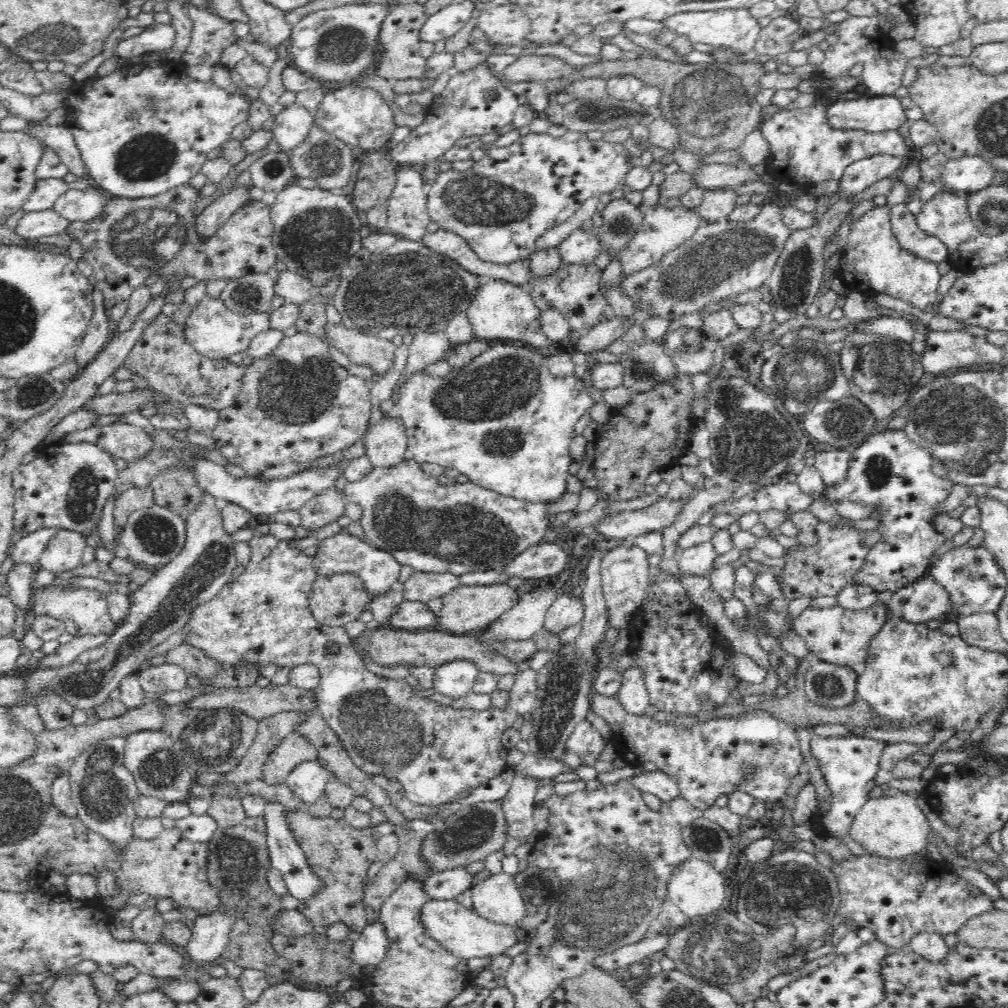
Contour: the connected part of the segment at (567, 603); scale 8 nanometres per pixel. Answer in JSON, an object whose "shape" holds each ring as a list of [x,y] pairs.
{"shape":[[[578,592],[556,594],[544,616],[543,628],[559,633],[568,626],[581,624],[584,613],[585,606]]]}

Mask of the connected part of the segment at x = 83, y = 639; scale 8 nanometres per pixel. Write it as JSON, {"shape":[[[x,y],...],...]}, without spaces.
{"shape":[[[106,633],[75,636],[68,643],[61,644],[54,654],[48,654],[41,660],[35,661],[33,666],[40,669],[68,666],[85,650],[98,648],[98,646],[107,646],[108,642],[110,642],[110,635]]]}

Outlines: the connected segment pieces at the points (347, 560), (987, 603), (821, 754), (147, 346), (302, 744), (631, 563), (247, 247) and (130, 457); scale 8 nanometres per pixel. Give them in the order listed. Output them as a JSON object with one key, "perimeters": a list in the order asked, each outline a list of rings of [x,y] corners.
{"perimeters":[[[[342,532],[322,539],[314,556],[314,567],[318,576],[343,572],[358,573],[358,577],[365,582],[370,598],[376,593],[388,590],[398,580],[402,565],[389,552],[368,545],[358,536]]],[[[967,544],[953,547],[937,557],[937,562],[931,566],[930,575],[935,578],[952,599],[951,618],[975,612],[996,613],[998,605],[1006,592],[1006,579],[994,560],[983,545],[970,547]]],[[[812,734],[810,745],[812,756],[818,760],[823,778],[832,792],[830,804],[820,802],[813,830],[825,836],[848,836],[854,815],[869,798],[865,787],[870,780],[875,780],[882,750],[888,744],[866,738],[827,738]]],[[[160,314],[150,326],[144,330],[134,348],[130,351],[124,365],[132,373],[143,377],[149,383],[149,387],[170,397],[170,400],[177,400],[183,405],[203,406],[211,411],[221,411],[234,404],[236,397],[241,392],[242,380],[245,368],[242,364],[236,365],[228,359],[210,360],[198,354],[183,339],[183,326],[179,326],[171,317]]],[[[292,732],[268,756],[262,780],[270,785],[285,784],[286,778],[296,766],[309,761],[318,761],[316,746],[304,734]]],[[[619,545],[610,549],[601,559],[601,581],[605,603],[607,604],[609,626],[626,629],[633,618],[633,614],[641,605],[645,597],[645,590],[651,580],[646,551],[634,545],[629,548]]],[[[180,185],[172,190],[153,197],[122,198],[112,197],[105,205],[104,212],[90,221],[74,221],[67,228],[67,234],[79,241],[86,260],[94,270],[96,288],[104,294],[104,307],[107,310],[120,302],[129,301],[130,295],[146,282],[147,278],[157,273],[166,286],[171,286],[171,292],[182,289],[181,281],[185,277],[196,279],[197,283],[230,279],[236,280],[246,274],[268,273],[276,269],[278,257],[273,246],[273,224],[270,218],[270,205],[267,197],[255,196],[247,204],[237,208],[226,224],[207,242],[202,243],[196,237],[194,208],[200,201],[200,190],[194,190],[188,185]]],[[[126,422],[94,425],[86,430],[77,430],[62,436],[57,444],[72,442],[89,442],[97,444],[112,456],[132,462],[145,455],[152,446],[152,437],[142,427]]]]}

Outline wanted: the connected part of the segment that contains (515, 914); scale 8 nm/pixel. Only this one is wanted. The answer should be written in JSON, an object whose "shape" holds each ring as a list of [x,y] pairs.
{"shape":[[[501,871],[478,882],[469,890],[473,896],[472,909],[491,921],[516,925],[521,918],[524,918],[525,905],[521,890],[514,878],[514,875]]]}

